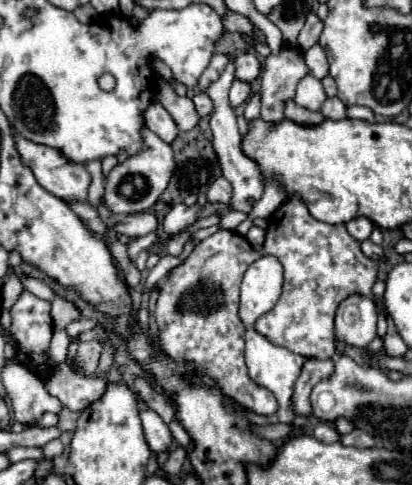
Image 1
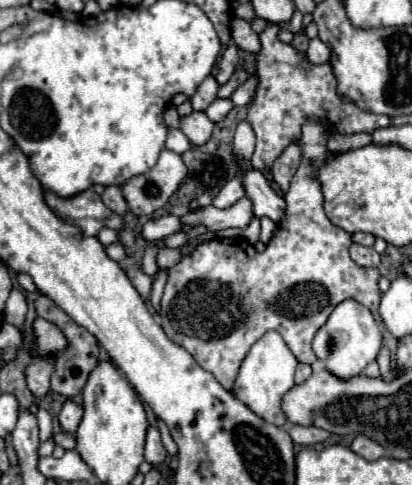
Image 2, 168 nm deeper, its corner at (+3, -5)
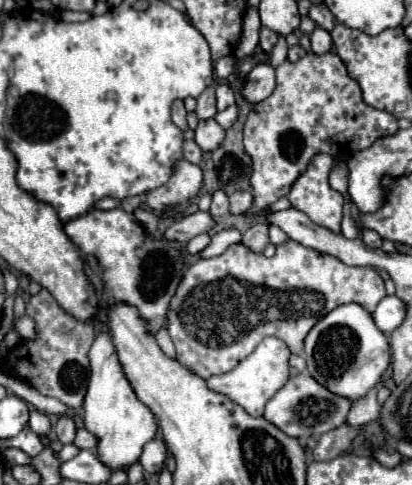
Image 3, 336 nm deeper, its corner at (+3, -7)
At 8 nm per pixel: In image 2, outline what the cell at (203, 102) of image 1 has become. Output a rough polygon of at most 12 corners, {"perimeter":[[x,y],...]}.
{"perimeter":[[215,99],[205,115],[221,121],[233,109],[231,99]]}

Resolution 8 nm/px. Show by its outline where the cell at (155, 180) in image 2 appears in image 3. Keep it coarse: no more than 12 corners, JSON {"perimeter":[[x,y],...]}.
{"perimeter":[[181,159],[163,187],[145,193],[153,211],[195,197],[201,169]]}

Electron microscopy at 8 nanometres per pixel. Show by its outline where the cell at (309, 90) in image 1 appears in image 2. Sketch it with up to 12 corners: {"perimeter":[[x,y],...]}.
{"perimeter":[[307,121],[263,253],[199,243],[161,327],[225,389],[281,333],[297,361],[337,303],[377,313],[379,271],[323,209],[327,129]]}

